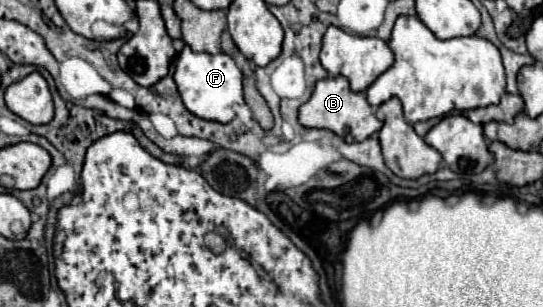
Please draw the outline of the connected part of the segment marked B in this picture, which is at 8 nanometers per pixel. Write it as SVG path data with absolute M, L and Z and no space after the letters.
M342 76L324 78L316 82L316 88L312 92L312 98L300 106L298 122L306 128L326 128L344 138L346 142L358 142L366 140L374 132L382 128L382 122L374 116L374 110L370 108L364 92L352 92L350 84Z

